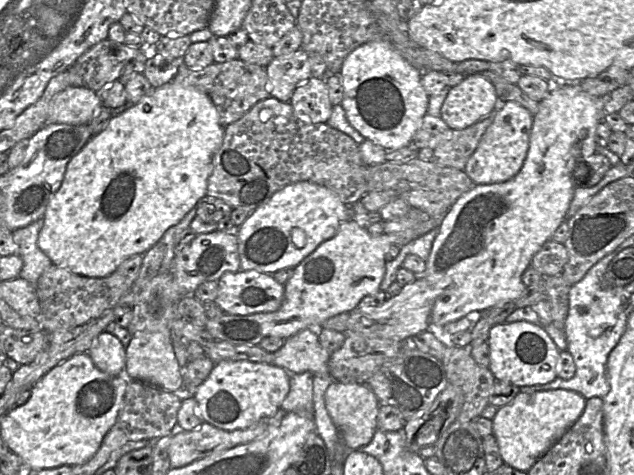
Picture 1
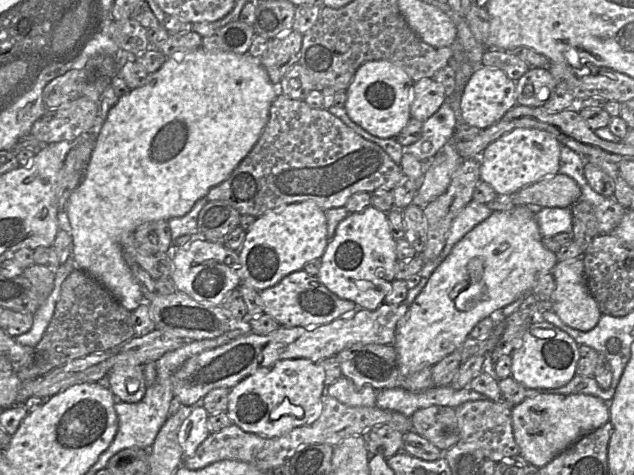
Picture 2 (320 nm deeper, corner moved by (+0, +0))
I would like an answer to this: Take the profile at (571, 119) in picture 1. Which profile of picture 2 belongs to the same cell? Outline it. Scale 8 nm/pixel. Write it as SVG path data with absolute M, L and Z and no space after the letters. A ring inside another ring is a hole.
M521 205L505 211L494 211L456 243L398 323L393 345L401 372L411 374L425 366L433 366L454 352L482 319L497 315L519 297L532 293L537 279L551 272L558 263L556 253L544 248L542 239L536 210Z

